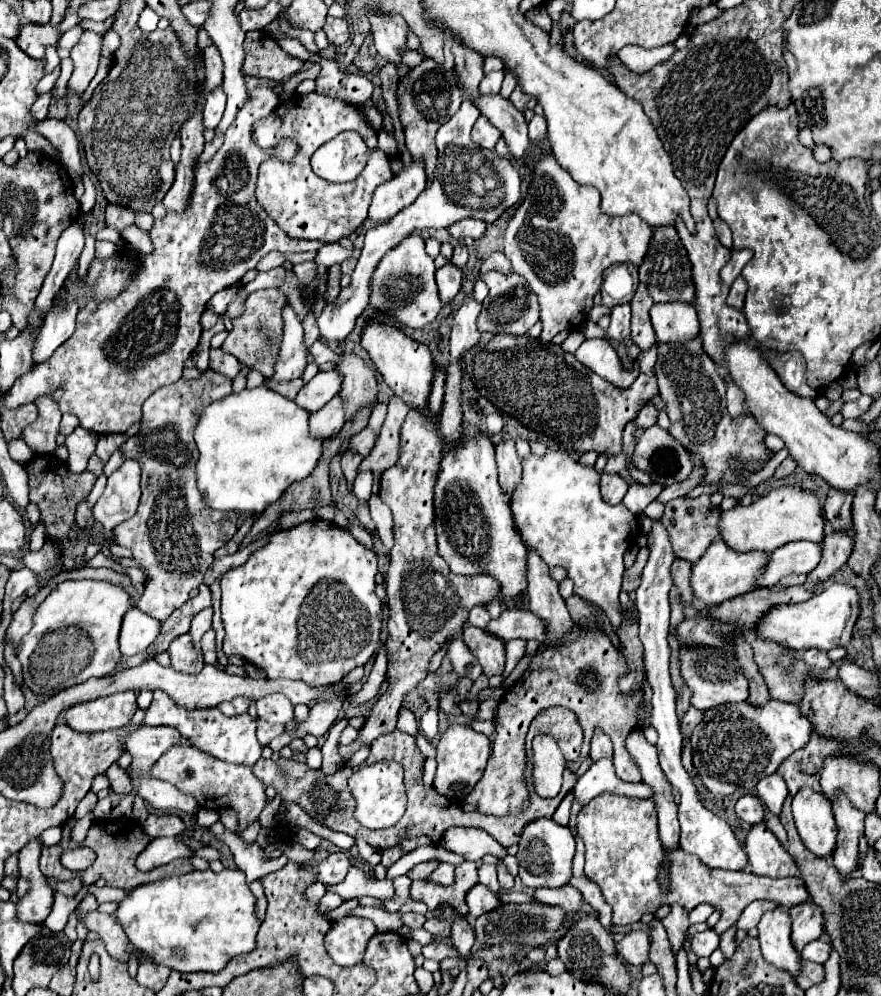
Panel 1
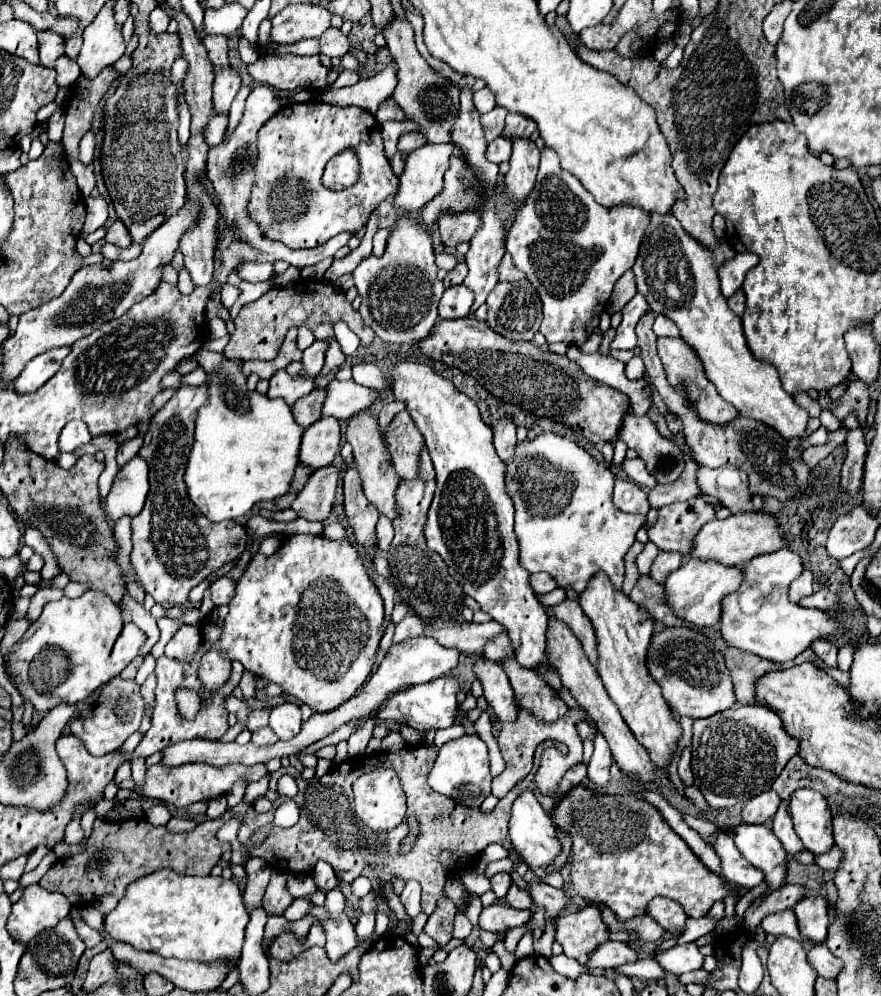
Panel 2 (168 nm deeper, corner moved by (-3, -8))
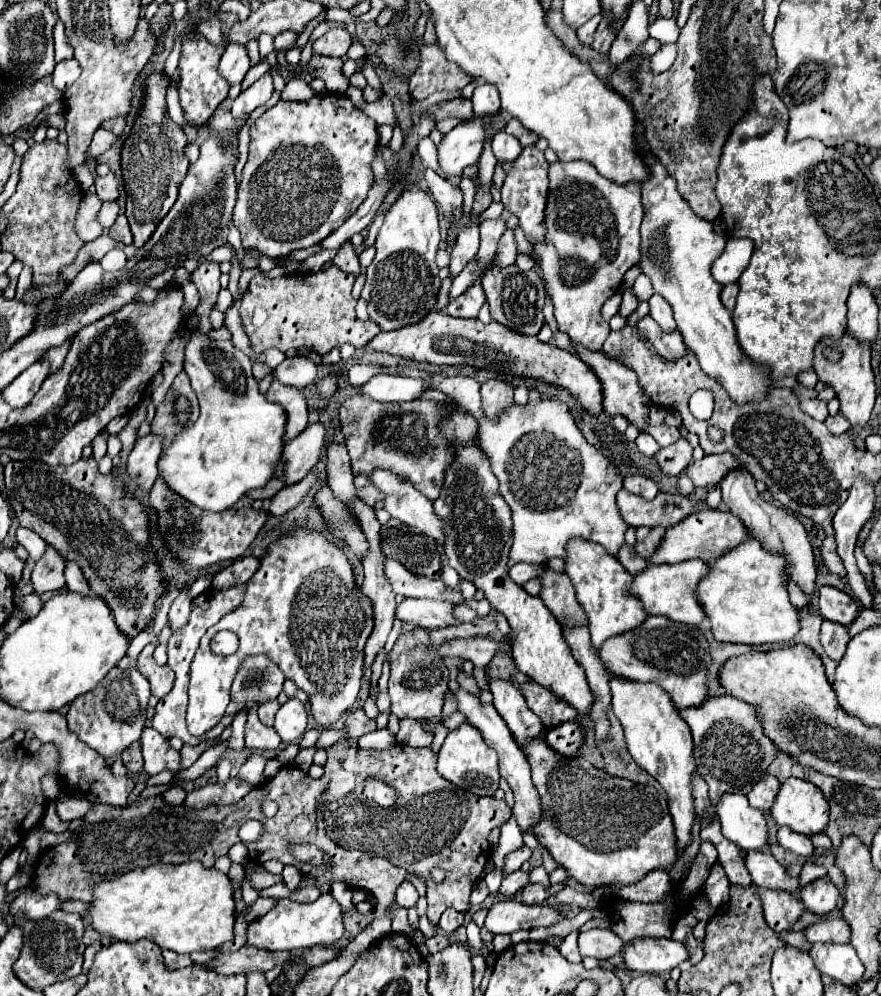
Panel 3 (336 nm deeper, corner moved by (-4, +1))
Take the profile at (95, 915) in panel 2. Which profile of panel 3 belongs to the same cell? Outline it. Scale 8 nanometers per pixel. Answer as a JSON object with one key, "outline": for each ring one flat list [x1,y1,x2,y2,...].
{"outline":[[64,901,62,911,72,911,72,913,78,913,82,917,88,915,88,909,90,909,90,903,82,903,82,901]]}

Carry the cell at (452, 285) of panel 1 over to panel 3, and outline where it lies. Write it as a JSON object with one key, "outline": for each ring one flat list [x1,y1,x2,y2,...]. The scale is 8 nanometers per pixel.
{"outline":[[474,285,470,289,466,289,462,295,458,295,456,299,448,301,448,305,444,307,444,311,448,315,452,315,452,317,464,317,464,319,476,317,478,311,480,311,480,307,484,305,484,301,486,301,486,297,482,293,482,287]]}

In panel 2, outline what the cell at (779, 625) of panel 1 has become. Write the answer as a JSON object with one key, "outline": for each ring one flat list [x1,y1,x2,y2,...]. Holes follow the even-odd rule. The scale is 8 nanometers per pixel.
{"outline":[[789,548,751,558,743,566,745,578,741,586,721,600,721,638,725,644,773,662,789,662,811,646,813,640,835,634,839,630,837,616,789,601,789,586,801,570,801,558],[775,610,779,614,775,614]]}

